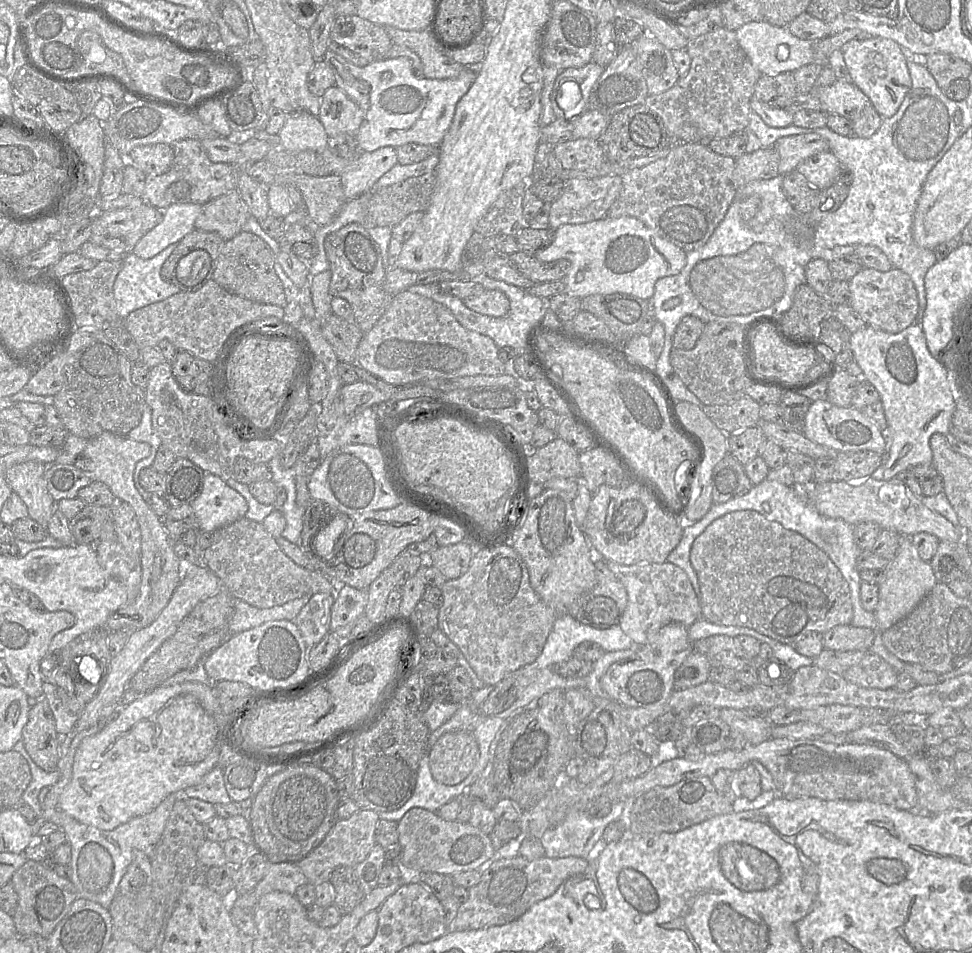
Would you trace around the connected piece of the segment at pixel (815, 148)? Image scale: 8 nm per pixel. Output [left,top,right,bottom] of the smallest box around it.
[772,133,829,175]

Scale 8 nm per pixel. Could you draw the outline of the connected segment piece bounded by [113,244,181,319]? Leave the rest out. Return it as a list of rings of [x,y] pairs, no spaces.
[[[176,244],[169,245],[150,259],[142,259],[134,253],[125,255],[122,269],[118,273],[113,285],[117,313],[120,319],[125,319],[134,310],[162,301],[181,292],[177,286],[165,281],[160,273],[162,265],[171,255],[175,246]]]

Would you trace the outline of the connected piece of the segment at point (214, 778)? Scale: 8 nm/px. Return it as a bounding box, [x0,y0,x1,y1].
[183,766,230,804]

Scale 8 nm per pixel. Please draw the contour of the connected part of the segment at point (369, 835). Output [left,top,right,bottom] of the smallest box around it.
[297,809,378,886]

